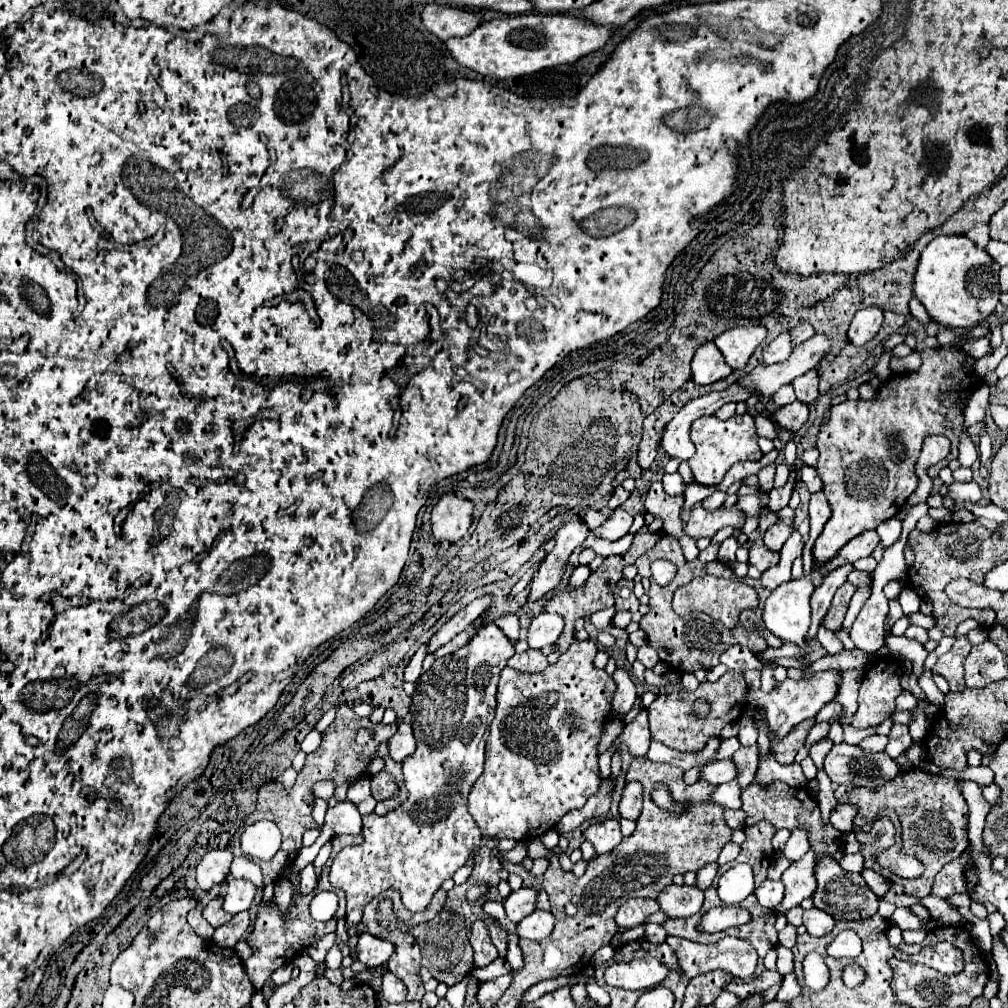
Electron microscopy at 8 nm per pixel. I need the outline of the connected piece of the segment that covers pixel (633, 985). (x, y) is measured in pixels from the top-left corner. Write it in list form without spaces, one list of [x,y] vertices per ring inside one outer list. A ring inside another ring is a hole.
[[[642,957],[628,963],[614,963],[606,969],[606,981],[624,989],[648,989],[662,981],[662,963],[654,957]]]

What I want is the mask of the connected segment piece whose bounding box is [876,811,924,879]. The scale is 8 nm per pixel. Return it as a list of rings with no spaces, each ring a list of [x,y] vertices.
[[[890,811],[890,819],[896,829],[895,844],[892,847],[888,847],[888,849],[884,849],[884,851],[878,851],[876,853],[876,861],[882,867],[890,869],[892,873],[896,873],[900,877],[910,877],[910,879],[912,877],[920,877],[922,871],[924,871],[924,865],[916,857],[910,857],[910,855],[902,853],[901,823],[894,811]]]

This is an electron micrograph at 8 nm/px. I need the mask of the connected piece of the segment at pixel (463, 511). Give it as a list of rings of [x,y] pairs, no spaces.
[[[446,493],[438,499],[432,509],[432,533],[438,541],[446,539],[450,543],[462,539],[472,523],[474,503],[460,499],[454,493]]]

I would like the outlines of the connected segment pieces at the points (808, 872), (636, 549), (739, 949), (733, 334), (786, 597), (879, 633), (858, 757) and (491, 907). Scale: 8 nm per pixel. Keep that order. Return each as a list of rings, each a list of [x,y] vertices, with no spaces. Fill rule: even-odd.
[[[810,848],[802,859],[794,861],[784,871],[782,883],[786,887],[786,893],[784,893],[784,899],[778,905],[776,913],[786,913],[788,909],[800,905],[802,899],[806,899],[814,893],[814,889],[816,889],[816,879],[814,879],[814,873],[812,873],[814,859],[816,859],[816,853]]]
[[[642,527],[642,529],[638,531],[638,535],[634,537],[632,547],[630,547],[626,553],[608,557],[608,559],[602,563],[602,567],[598,567],[598,569],[588,577],[588,581],[586,581],[584,585],[576,587],[574,591],[560,589],[558,593],[554,593],[554,597],[552,597],[550,601],[546,601],[544,611],[548,611],[548,613],[558,613],[558,615],[564,619],[565,623],[562,635],[560,635],[560,639],[558,639],[558,647],[560,647],[560,649],[554,649],[554,651],[547,656],[549,664],[556,663],[559,656],[564,653],[564,649],[570,645],[570,641],[573,641],[575,633],[574,624],[576,619],[580,619],[580,617],[586,619],[586,617],[590,617],[592,613],[610,607],[610,605],[614,603],[614,595],[612,595],[612,593],[614,593],[614,589],[616,589],[616,583],[622,579],[622,567],[624,567],[624,565],[630,565],[630,563],[634,563],[638,557],[642,557],[648,549],[654,547],[654,543],[656,543],[658,539],[660,539],[658,533],[648,533],[648,529]],[[562,647],[564,647],[564,649],[562,649]]]
[[[668,937],[666,943],[674,949],[676,957],[678,957],[678,967],[680,967],[680,973],[684,977],[694,977],[698,973],[704,973],[704,971],[712,971],[712,969],[722,969],[738,979],[748,979],[754,969],[756,969],[756,951],[752,947],[746,945],[746,941],[740,941],[736,937],[724,937],[717,943],[710,945],[700,945],[700,943],[694,943],[694,941],[688,941],[688,939],[682,939],[682,937]]]
[[[760,325],[736,327],[718,335],[714,343],[722,351],[726,363],[732,369],[740,369],[746,365],[754,349],[764,341],[764,337],[766,337],[766,329]]]
[[[802,577],[802,579],[790,579],[782,585],[778,585],[770,597],[766,599],[766,605],[764,605],[764,625],[768,631],[772,631],[776,637],[780,637],[782,641],[788,641],[788,643],[796,643],[804,649],[804,653],[808,653],[806,649],[806,631],[810,627],[810,595],[812,595],[814,587],[810,583],[808,577]]]
[[[872,593],[850,629],[850,637],[858,649],[866,653],[876,653],[882,647],[886,613],[888,599],[882,593]]]
[[[838,743],[834,745],[824,759],[826,775],[838,785],[866,787],[868,791],[882,789],[890,779],[900,773],[898,763],[880,753],[864,753],[858,745]]]
[[[486,901],[484,903],[484,913],[486,915],[490,915],[490,917],[494,917],[494,919],[498,919],[504,927],[508,927],[508,929],[516,929],[516,923],[512,923],[512,921],[506,921],[504,919],[504,907],[502,907],[502,903],[496,903],[496,901]]]

